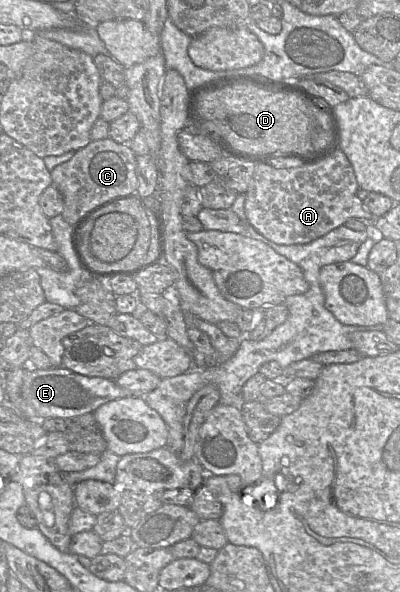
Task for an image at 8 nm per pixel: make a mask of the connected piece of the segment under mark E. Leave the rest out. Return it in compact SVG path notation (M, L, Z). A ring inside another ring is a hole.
M64 367L45 370L28 368L21 389L20 414L29 420L42 421L47 418L68 419L86 413L94 413L101 405L124 397L133 396L120 387L115 380L87 377Z

